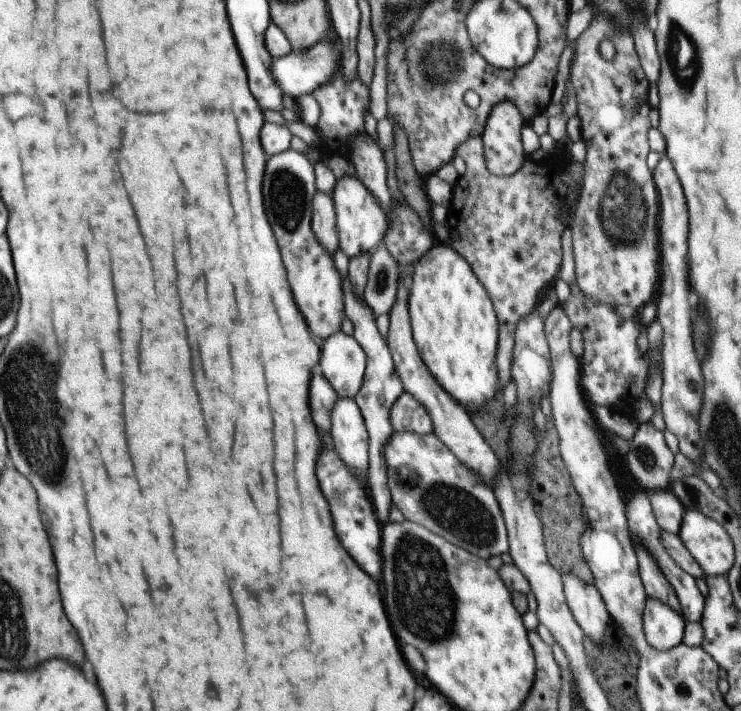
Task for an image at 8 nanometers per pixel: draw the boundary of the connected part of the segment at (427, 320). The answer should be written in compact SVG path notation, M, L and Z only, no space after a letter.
M437 240L432 248L413 264L408 289L413 339L422 360L426 362L438 384L444 390L448 390L450 396L454 396L460 404L464 404L468 414L470 409L481 409L485 402L501 399L495 363L499 339L498 319L490 295L474 274L468 261L452 247Z

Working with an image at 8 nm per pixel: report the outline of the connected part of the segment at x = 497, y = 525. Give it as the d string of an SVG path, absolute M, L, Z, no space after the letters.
M415 432L392 433L385 446L385 459L387 462L387 476L391 492L391 502L401 510L406 519L418 522L432 530L434 534L446 538L450 544L456 544L480 558L492 558L509 552L507 528L502 516L502 511L494 490L486 488L486 482L462 466L462 462L450 452L442 440L438 440L434 433L419 435Z

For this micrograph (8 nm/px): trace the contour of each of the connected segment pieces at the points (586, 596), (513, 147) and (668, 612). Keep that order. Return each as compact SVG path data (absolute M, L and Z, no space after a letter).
M564 573L561 581L567 605L576 622L586 636L600 642L611 620L602 595L592 583L580 580L574 573Z
M509 100L492 107L482 140L487 169L496 176L510 176L524 165L528 155L522 149L520 132L526 125L518 107Z
M646 599L642 622L644 636L650 646L667 651L682 643L686 620L660 599Z

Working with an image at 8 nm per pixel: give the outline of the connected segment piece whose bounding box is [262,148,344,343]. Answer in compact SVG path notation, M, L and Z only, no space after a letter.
M288 149L268 158L264 176L264 204L270 226L274 228L282 260L288 272L288 282L296 306L300 308L310 332L324 342L330 335L341 330L344 318L343 281L334 265L333 256L317 239L312 230L313 196L318 190L315 183L315 166L304 154Z

